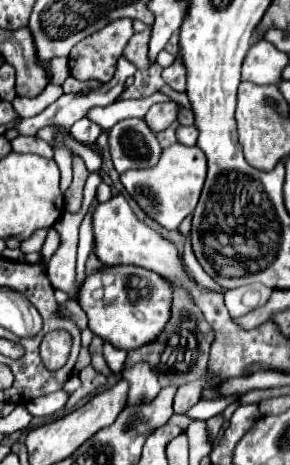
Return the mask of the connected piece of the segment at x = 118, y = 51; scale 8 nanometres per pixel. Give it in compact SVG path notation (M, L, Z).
M119 18L119 22L109 22L101 32L83 38L69 56L71 76L109 82L117 70L117 58L121 58L131 36L133 20Z

